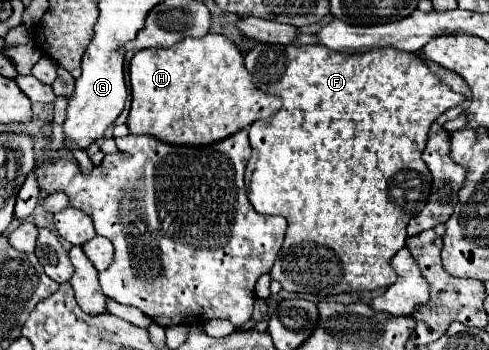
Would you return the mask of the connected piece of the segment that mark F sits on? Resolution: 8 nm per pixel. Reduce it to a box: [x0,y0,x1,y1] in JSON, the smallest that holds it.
[245,43,465,295]

